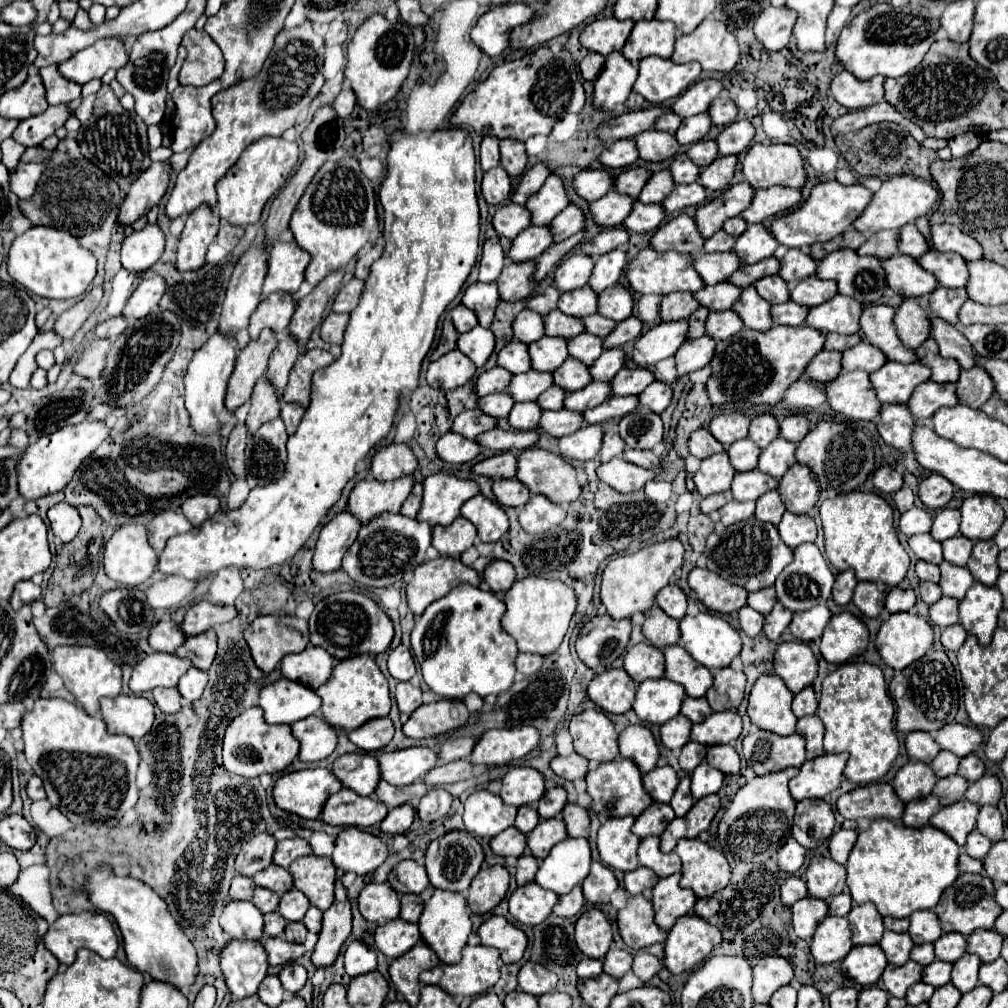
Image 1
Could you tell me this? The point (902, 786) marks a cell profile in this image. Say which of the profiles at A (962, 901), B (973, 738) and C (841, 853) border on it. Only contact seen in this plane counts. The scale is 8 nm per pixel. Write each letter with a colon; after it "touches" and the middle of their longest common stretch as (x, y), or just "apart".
A: apart
B: apart
C: apart

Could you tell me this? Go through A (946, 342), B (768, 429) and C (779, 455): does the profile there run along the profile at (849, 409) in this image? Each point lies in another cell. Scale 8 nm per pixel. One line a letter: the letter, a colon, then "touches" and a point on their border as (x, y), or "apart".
A: apart
B: apart
C: apart

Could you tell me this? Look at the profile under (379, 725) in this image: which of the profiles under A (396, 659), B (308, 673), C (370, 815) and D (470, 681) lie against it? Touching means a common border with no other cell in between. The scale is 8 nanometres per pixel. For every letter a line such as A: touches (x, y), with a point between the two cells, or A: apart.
A: apart
B: apart
C: apart
D: apart

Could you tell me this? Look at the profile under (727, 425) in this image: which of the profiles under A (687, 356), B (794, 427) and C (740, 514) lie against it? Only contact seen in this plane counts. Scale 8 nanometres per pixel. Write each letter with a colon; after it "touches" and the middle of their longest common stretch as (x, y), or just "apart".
A: apart
B: apart
C: apart

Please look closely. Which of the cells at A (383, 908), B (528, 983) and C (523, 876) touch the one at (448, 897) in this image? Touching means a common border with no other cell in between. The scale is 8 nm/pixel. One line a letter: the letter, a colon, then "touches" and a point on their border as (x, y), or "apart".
A: apart
B: apart
C: apart

